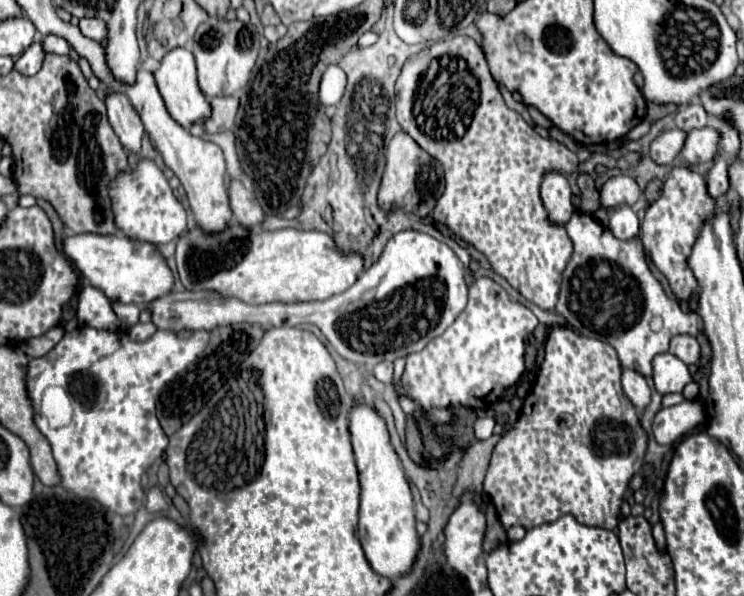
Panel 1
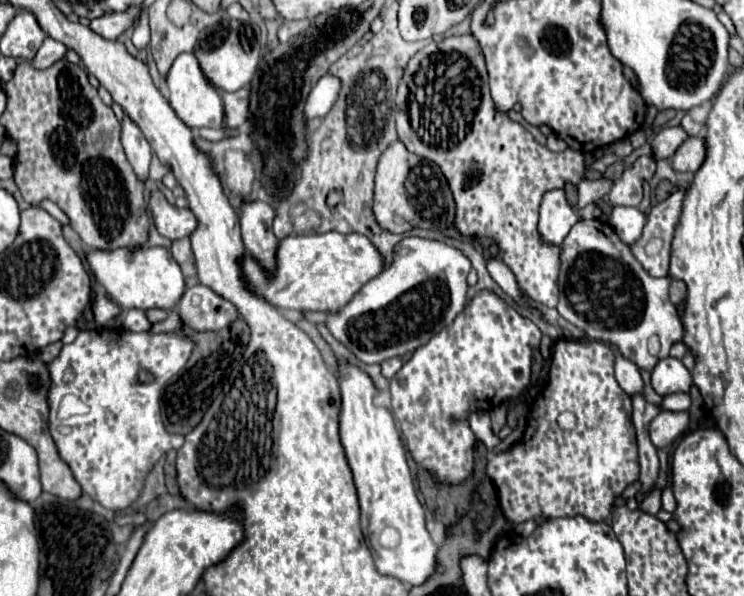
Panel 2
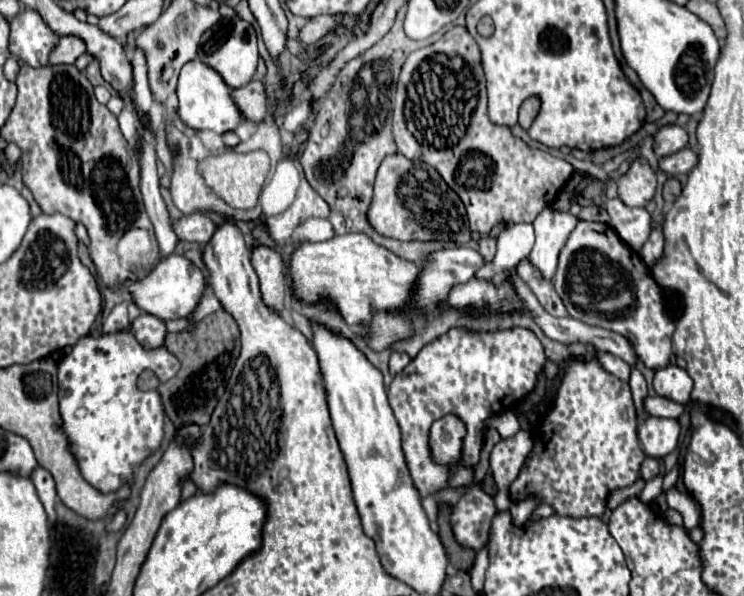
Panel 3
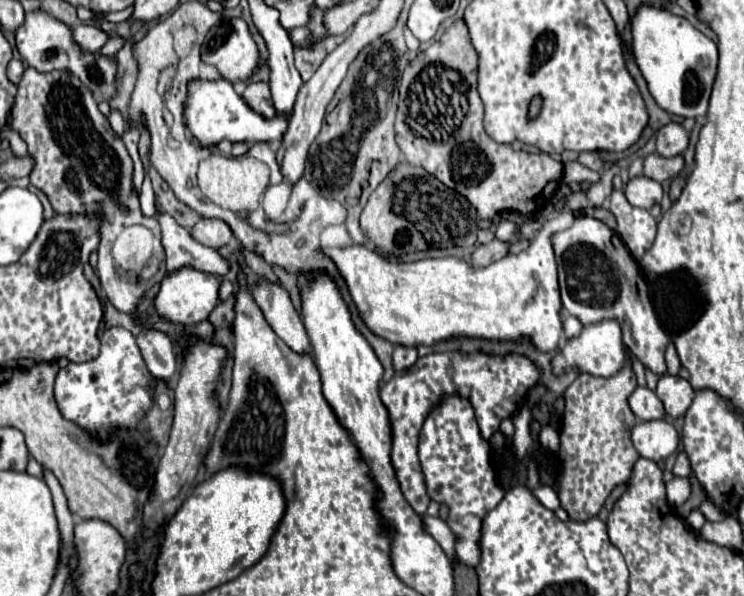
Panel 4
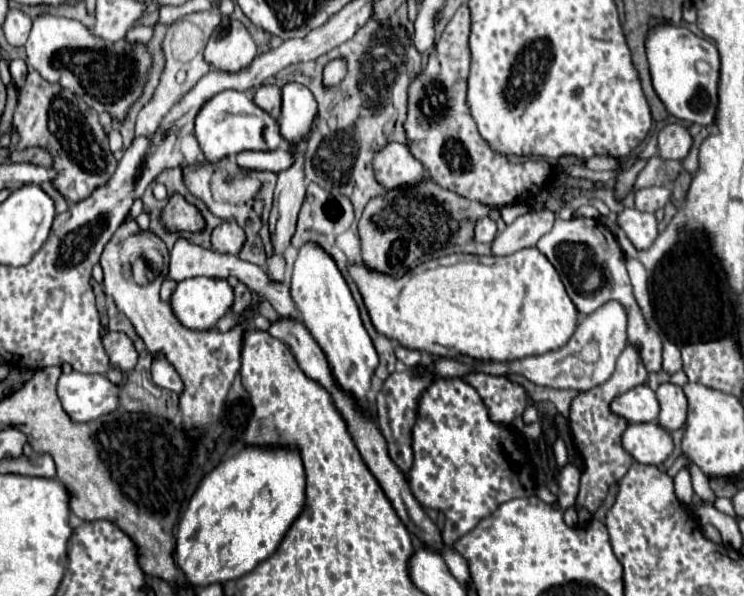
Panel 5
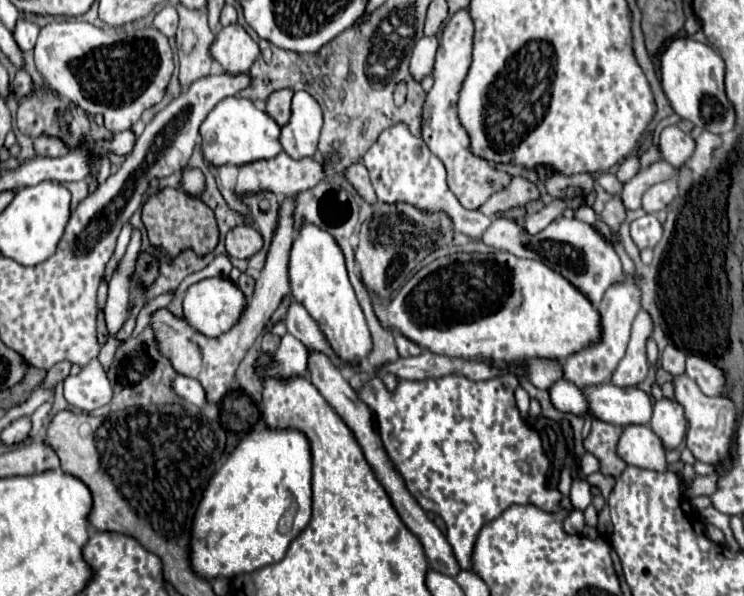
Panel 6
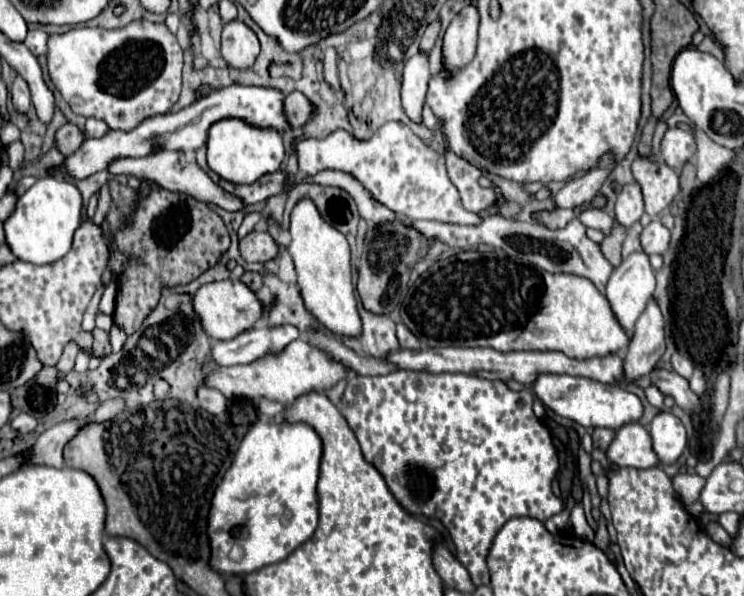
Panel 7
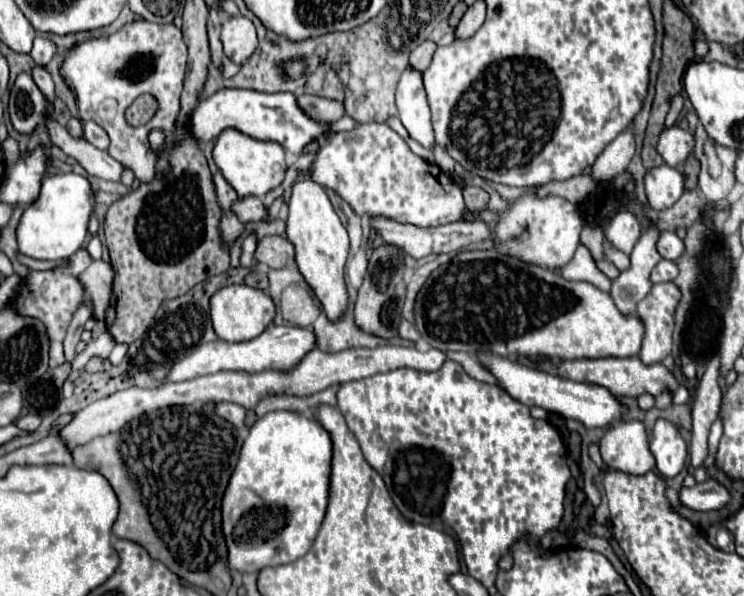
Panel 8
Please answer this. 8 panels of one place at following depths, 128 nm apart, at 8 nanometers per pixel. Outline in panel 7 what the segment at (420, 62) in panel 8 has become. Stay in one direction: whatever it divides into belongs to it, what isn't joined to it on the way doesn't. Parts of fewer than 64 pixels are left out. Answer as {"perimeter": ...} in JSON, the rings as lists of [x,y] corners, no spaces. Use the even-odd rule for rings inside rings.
{"perimeter":[[[434,20],[434,22],[426,28],[426,32],[424,32],[422,42],[420,42],[420,48],[422,48],[422,50],[432,50],[432,48],[434,48],[434,42],[436,42],[436,38],[438,38],[438,32],[440,32],[440,20]]]}

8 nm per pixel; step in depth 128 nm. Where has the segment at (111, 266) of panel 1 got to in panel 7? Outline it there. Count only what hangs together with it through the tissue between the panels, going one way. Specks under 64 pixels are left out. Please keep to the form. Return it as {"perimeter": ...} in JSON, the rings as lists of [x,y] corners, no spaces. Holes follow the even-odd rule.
{"perimeter":[[[218,280],[200,286],[196,296],[192,296],[192,306],[196,316],[200,316],[200,324],[204,332],[212,340],[230,340],[240,332],[252,328],[262,316],[262,302],[240,280]]]}

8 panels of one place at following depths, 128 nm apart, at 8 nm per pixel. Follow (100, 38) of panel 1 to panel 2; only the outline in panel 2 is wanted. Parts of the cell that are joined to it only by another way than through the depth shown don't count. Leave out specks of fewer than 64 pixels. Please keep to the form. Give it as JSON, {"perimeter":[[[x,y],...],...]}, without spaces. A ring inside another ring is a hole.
{"perimeter":[[[130,8],[126,12],[116,12],[116,14],[106,14],[90,22],[92,32],[104,36],[106,40],[116,40],[128,26],[132,26],[132,20],[138,18],[140,8]]]}

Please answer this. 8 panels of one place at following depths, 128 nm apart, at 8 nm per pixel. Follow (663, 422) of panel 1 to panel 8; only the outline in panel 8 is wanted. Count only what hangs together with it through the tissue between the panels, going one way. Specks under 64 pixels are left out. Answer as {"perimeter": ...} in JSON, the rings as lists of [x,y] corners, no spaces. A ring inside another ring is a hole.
{"perimeter":[[[640,420],[614,424],[600,440],[600,454],[608,468],[616,468],[626,474],[640,476],[656,466],[648,448],[648,434]]]}

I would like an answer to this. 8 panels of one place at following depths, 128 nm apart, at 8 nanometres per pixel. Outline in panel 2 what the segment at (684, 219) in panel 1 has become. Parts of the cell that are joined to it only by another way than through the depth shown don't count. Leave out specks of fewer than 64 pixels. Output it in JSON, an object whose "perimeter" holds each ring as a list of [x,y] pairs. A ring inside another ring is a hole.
{"perimeter":[[[676,188],[666,200],[658,202],[644,226],[642,238],[632,244],[632,254],[644,266],[650,276],[666,276],[670,264],[670,248],[676,224],[680,222],[682,202],[686,196],[686,188]],[[674,280],[670,286],[670,300],[674,304],[682,304],[686,298],[686,284],[682,280]]]}

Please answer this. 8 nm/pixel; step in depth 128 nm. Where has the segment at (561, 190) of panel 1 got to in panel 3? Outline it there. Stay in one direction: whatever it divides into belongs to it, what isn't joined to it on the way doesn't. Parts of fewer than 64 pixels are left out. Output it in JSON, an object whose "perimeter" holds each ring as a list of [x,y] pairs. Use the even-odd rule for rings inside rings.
{"perimeter":[[[546,206],[536,216],[534,226],[538,226],[538,240],[530,252],[530,260],[544,274],[544,278],[554,276],[560,248],[564,246],[564,240],[568,240],[576,224],[576,216],[572,216],[570,212],[556,212],[550,206]]]}

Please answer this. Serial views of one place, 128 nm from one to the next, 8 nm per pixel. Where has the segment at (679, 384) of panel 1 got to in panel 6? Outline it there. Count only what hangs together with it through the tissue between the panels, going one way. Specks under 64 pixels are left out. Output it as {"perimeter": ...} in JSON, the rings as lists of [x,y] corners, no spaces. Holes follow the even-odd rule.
{"perimeter":[[[670,398],[656,400],[650,428],[662,438],[668,450],[676,448],[684,440],[684,434],[686,434],[684,408],[676,400],[670,400]]]}

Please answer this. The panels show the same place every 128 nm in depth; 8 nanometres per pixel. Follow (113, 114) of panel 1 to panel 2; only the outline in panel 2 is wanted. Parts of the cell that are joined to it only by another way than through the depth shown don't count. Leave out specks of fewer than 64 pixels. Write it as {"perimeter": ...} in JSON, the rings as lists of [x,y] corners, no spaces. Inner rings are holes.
{"perimeter":[[[124,114],[122,122],[120,122],[122,130],[120,130],[120,140],[126,152],[128,162],[132,164],[134,172],[138,174],[140,180],[146,180],[148,176],[148,166],[150,166],[150,158],[152,158],[152,150],[148,140],[144,138],[144,134],[140,132],[140,128]]]}

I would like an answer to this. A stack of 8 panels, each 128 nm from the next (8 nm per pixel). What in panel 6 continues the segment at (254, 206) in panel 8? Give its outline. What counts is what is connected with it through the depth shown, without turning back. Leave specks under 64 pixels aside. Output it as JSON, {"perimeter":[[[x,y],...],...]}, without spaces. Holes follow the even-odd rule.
{"perimeter":[[[186,170],[182,176],[182,186],[186,194],[200,194],[204,190],[204,176],[200,170]]]}

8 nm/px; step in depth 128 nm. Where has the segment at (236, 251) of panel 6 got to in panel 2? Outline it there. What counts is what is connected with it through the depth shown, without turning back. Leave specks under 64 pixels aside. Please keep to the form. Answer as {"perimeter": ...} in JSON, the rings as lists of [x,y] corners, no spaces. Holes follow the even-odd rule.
{"perimeter":[[[154,190],[150,194],[148,212],[152,212],[152,220],[154,220],[158,234],[168,240],[190,236],[196,228],[194,214],[188,208],[178,208],[170,204],[160,190]]]}

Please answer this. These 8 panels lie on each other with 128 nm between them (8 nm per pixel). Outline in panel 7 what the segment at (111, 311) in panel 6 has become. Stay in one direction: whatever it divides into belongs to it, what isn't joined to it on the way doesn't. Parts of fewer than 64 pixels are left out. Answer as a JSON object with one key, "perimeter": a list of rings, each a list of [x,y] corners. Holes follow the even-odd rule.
{"perimeter":[[[112,324],[110,328],[110,342],[112,342],[112,352],[118,352],[124,346],[126,340],[126,332],[122,328],[118,328],[116,324]]]}

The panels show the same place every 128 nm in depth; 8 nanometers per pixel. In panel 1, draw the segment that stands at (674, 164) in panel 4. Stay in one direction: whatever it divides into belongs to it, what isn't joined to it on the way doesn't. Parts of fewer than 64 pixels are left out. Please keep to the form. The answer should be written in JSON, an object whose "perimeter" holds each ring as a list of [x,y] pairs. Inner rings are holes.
{"perimeter":[[[704,126],[688,132],[680,156],[690,164],[710,162],[718,154],[718,148],[720,148],[720,130]]]}

